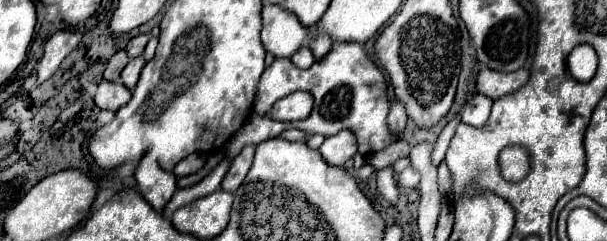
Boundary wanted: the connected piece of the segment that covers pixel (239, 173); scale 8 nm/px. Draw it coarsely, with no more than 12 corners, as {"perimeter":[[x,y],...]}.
{"perimeter":[[246,145],[222,181],[234,193],[252,167],[256,145]]}

